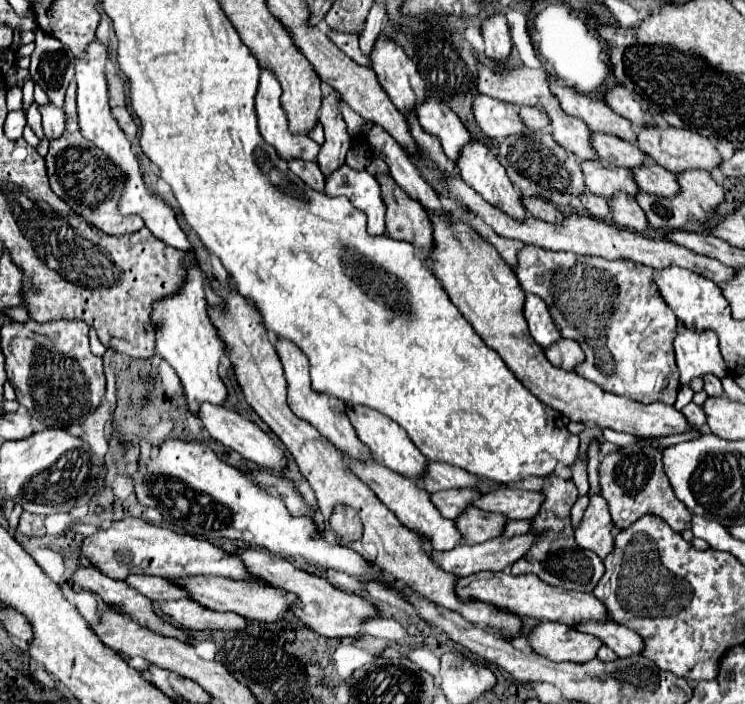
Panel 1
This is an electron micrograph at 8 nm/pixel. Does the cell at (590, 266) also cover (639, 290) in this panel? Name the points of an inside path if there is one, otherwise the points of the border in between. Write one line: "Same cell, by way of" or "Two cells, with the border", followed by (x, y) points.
Same cell, by way of (609, 299), (627, 297)

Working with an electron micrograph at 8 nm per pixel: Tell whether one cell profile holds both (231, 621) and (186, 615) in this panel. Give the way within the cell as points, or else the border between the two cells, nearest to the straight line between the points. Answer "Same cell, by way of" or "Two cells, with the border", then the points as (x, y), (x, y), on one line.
Same cell, by way of (208, 618)

